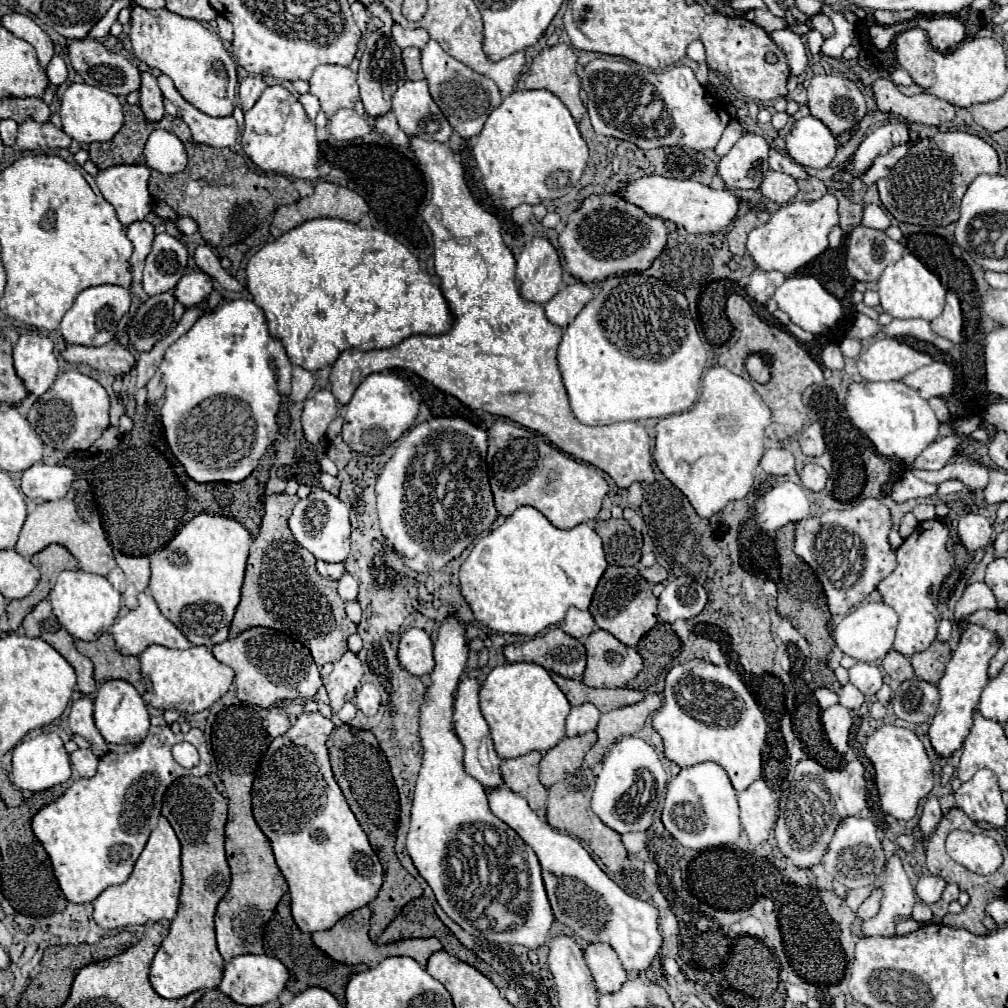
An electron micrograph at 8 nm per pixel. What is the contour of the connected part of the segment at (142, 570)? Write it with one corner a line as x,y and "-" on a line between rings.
114,552
116,564
126,574
126,590
124,590
124,606
134,610
138,606
136,596
148,588
150,580
150,562
146,556
124,556
122,552

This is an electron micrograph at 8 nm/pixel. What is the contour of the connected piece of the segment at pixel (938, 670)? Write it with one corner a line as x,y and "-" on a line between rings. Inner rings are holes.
934,640
928,650
918,652
910,658
916,678
930,682
934,686
942,678
948,660
950,660
950,646
948,646
948,642
940,642
940,640

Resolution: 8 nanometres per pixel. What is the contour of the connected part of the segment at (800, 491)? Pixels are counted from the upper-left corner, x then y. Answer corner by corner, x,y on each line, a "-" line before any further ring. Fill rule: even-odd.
782,482
770,488
756,506
756,522
764,532
774,532
788,522
808,516
808,496
800,484

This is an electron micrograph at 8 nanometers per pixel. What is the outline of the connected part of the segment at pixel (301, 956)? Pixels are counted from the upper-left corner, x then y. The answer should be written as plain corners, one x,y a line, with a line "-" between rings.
288,894
282,896
276,912
272,914
270,922
266,924
263,948
268,956
276,956
276,958
288,968
290,980
288,980
286,988
288,988
292,994
300,994
300,992
304,992
304,990
310,988
310,986
320,986
320,988
326,988
330,994
334,994
336,1000
338,1000
342,1006
346,1005
345,990
350,976
368,968
365,964
355,966
340,964
340,962
332,960
330,956
326,956
320,948
316,948
314,942
310,940
310,934
300,932
300,928
296,926
294,918
292,918
292,914
290,914
290,896
288,896

